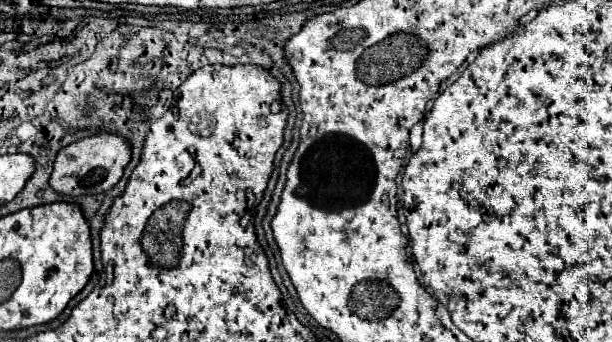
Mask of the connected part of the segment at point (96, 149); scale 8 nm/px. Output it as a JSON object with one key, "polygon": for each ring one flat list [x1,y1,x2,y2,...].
{"polygon":[[115,133,85,137,59,151,51,175,51,187,61,195,71,197,105,193,121,179,129,161,131,161,131,143,125,137]]}

